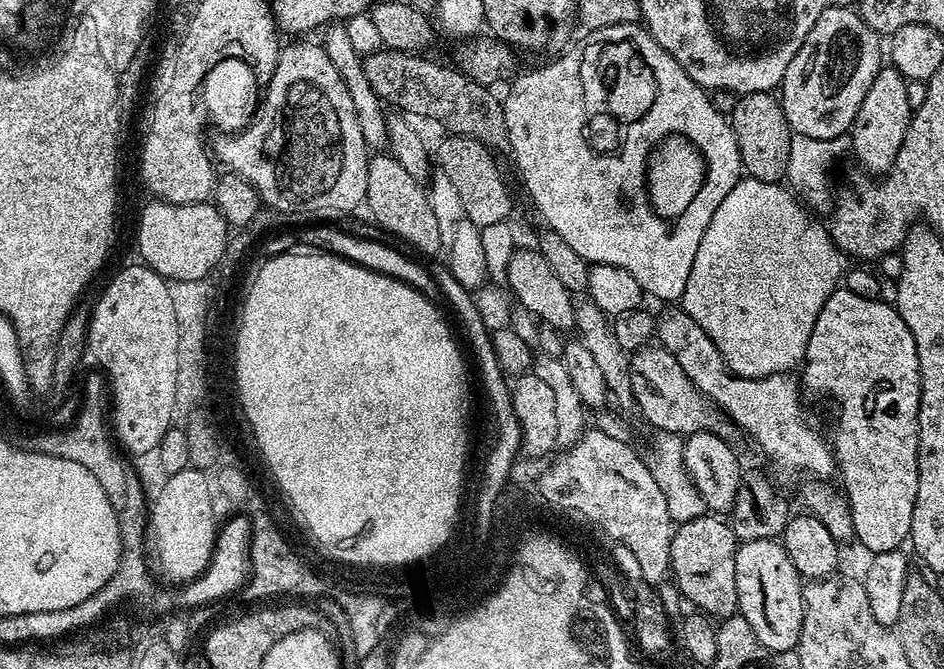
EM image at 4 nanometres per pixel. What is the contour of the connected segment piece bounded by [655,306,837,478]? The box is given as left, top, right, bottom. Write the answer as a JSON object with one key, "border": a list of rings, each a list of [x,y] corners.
{"border":[[[668,306],[665,308],[668,309],[656,316],[655,339],[658,341],[659,347],[674,354],[678,366],[682,366],[682,370],[686,370],[686,378],[690,378],[690,382],[694,382],[694,386],[707,400],[720,408],[728,419],[734,421],[745,437],[749,436],[778,467],[785,468],[788,472],[808,472],[804,474],[812,478],[828,478],[831,477],[831,472],[833,475],[837,471],[836,457],[829,441],[825,437],[823,440],[808,425],[808,420],[804,417],[804,404],[800,401],[802,388],[797,377],[795,380],[795,375],[765,376],[762,380],[733,376],[731,370],[726,366],[718,346],[714,346],[710,334],[706,334],[706,330],[702,330],[702,326],[698,326],[698,322],[694,322],[694,318],[690,318],[690,314],[686,314],[683,307]]]}

